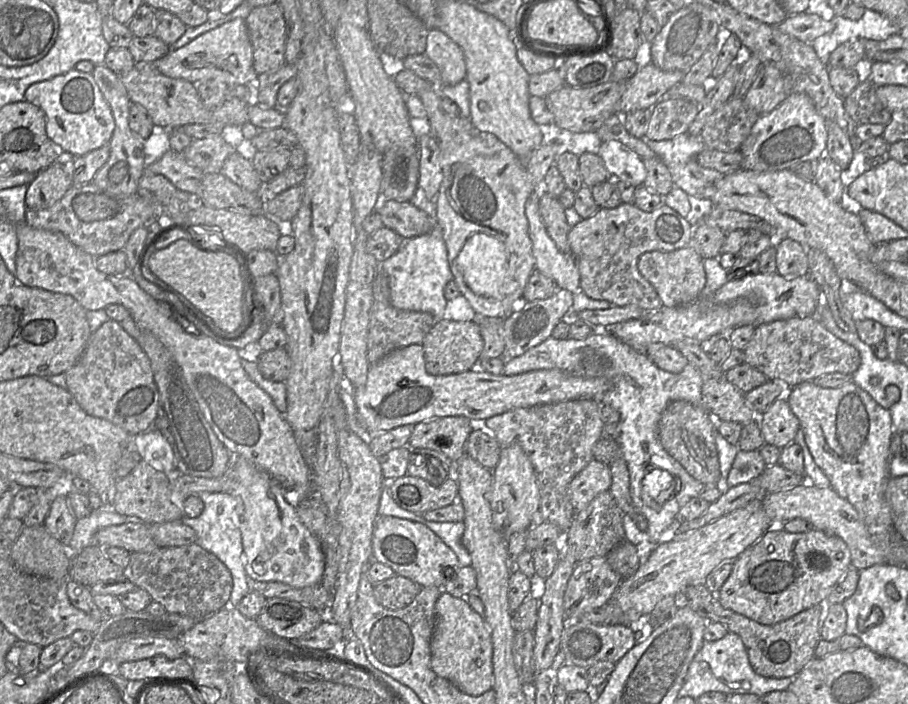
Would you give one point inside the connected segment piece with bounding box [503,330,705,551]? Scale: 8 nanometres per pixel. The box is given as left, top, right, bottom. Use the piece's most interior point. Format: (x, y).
(640, 391)

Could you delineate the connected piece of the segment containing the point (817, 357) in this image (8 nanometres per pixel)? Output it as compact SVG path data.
M815 317L778 320L758 326L743 352L745 363L787 390L826 374L852 375L861 364L859 352L834 336Z

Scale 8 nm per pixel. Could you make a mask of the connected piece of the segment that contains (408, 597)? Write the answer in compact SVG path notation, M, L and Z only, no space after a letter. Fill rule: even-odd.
M395 574L380 583L374 583L374 596L384 608L401 610L414 601L422 588L413 580Z

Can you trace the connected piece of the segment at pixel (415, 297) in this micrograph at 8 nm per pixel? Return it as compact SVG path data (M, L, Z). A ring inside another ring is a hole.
M438 228L410 239L404 239L399 250L382 262L379 270L389 279L390 300L395 308L428 312L436 320L444 320L443 314L447 304L444 290L447 283L453 279L453 273L448 261L447 246Z

